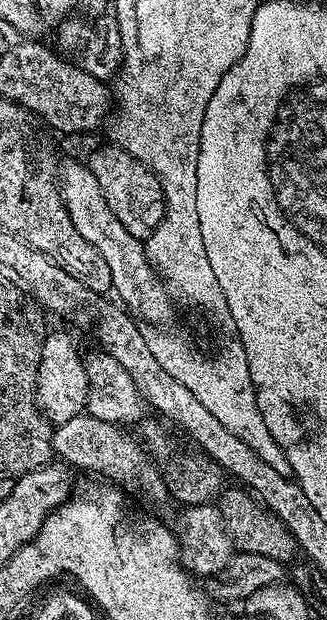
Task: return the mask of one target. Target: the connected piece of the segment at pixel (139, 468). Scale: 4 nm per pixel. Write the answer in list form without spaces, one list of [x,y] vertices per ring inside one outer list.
[[[84,412],[52,429],[51,449],[60,463],[76,471],[88,470],[91,474],[100,474],[103,477],[100,479],[108,480],[130,492],[140,503],[155,502],[159,498],[159,490],[161,494],[165,486],[160,467],[155,465],[154,459],[146,449],[136,439],[135,443],[123,430],[126,429],[122,425],[97,420]]]

